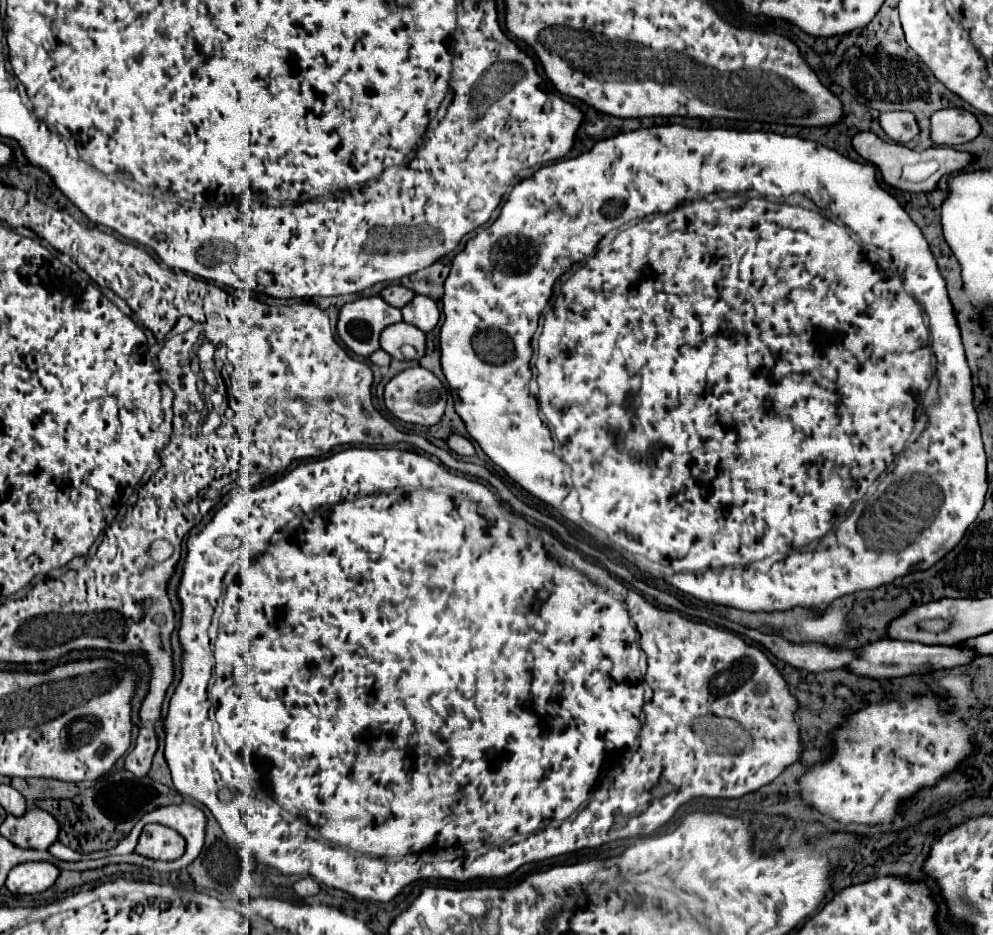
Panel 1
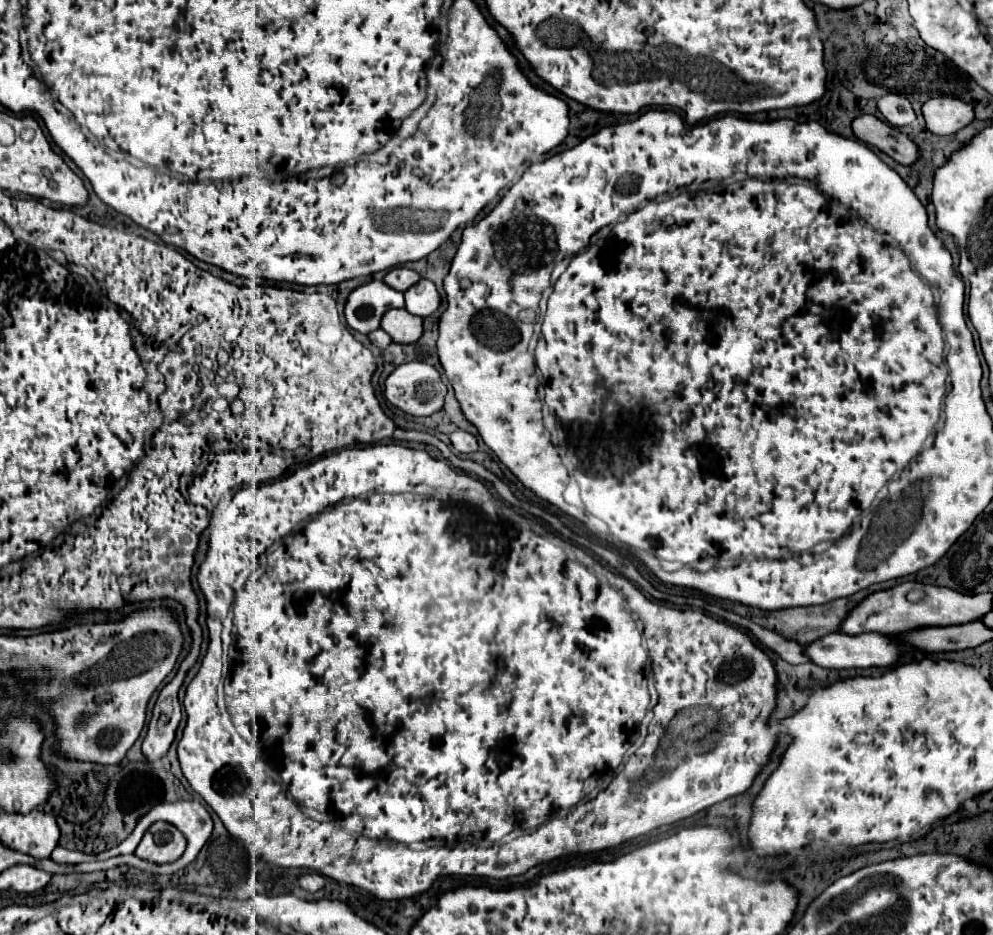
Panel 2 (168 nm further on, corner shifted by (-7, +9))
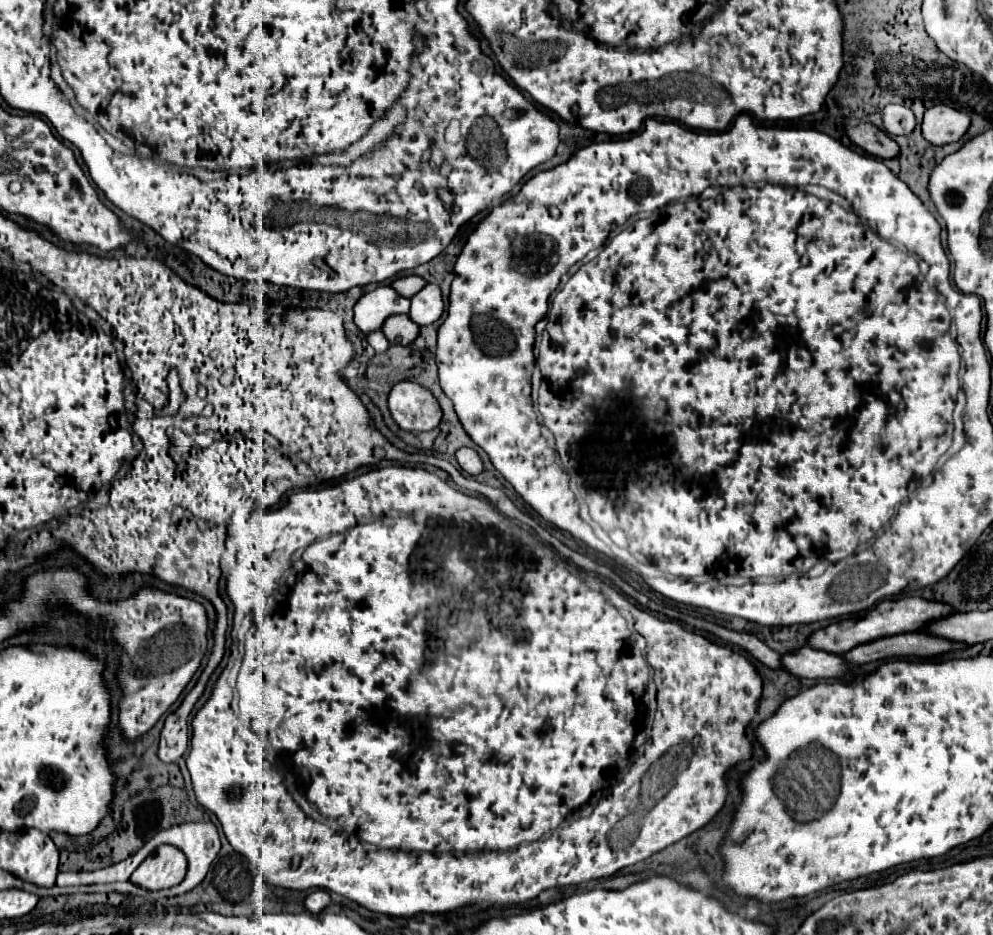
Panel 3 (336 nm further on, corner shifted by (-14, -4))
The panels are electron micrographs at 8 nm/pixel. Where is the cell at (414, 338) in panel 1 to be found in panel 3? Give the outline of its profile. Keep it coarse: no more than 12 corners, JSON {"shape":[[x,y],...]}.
{"shape":[[408,314],[390,316],[382,332],[390,344],[410,344],[420,328]]}

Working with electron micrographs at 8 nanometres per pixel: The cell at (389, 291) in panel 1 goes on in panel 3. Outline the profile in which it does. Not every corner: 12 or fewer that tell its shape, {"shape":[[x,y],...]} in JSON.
{"shape":[[400,276],[392,288],[412,298],[426,286],[420,276]]}

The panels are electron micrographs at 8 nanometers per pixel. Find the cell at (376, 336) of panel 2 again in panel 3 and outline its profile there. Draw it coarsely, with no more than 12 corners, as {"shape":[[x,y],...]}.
{"shape":[[380,330],[370,332],[368,344],[376,352],[384,352],[390,346]]}

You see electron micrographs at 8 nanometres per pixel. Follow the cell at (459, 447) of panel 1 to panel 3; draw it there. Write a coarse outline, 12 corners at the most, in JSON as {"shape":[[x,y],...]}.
{"shape":[[472,448],[456,452],[460,468],[476,476],[484,470],[480,456]]}

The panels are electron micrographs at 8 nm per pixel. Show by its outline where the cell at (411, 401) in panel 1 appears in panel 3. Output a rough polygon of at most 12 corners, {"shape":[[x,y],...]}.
{"shape":[[404,380],[388,394],[392,420],[428,432],[442,420],[438,400]]}

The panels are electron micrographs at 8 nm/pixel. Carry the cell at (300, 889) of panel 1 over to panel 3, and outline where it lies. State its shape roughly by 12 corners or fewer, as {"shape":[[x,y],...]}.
{"shape":[[316,890],[304,900],[308,912],[320,914],[330,894]]}

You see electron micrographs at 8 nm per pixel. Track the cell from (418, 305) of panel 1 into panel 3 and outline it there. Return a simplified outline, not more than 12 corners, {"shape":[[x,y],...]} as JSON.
{"shape":[[438,284],[414,294],[410,318],[418,326],[436,322],[444,302]]}

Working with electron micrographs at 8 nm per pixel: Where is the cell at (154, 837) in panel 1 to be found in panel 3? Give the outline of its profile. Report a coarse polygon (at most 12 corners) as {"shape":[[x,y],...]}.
{"shape":[[160,846],[130,876],[144,890],[176,886],[186,856]]}

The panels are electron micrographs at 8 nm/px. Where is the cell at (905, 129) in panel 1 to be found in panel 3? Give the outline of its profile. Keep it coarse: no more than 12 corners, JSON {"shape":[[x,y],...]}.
{"shape":[[900,104],[882,110],[890,136],[910,134],[916,126],[912,110]]}

